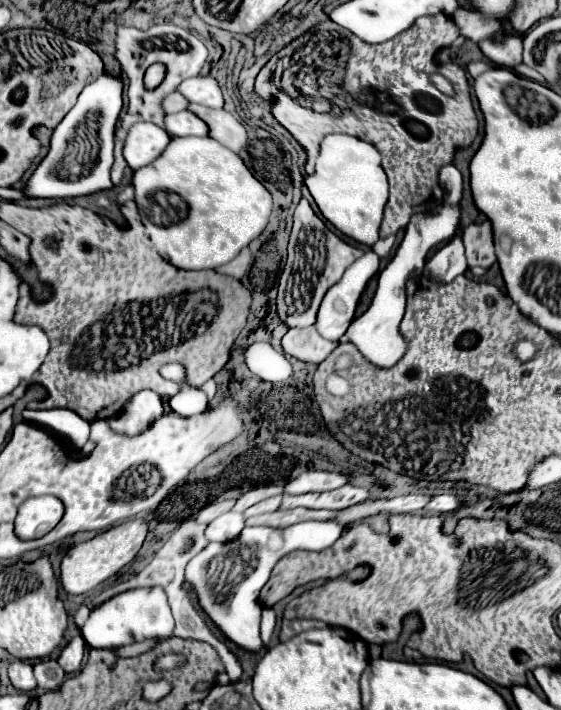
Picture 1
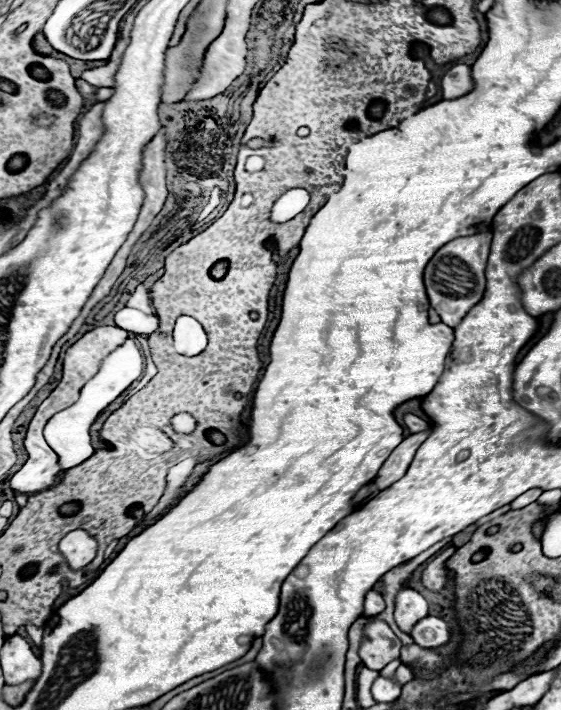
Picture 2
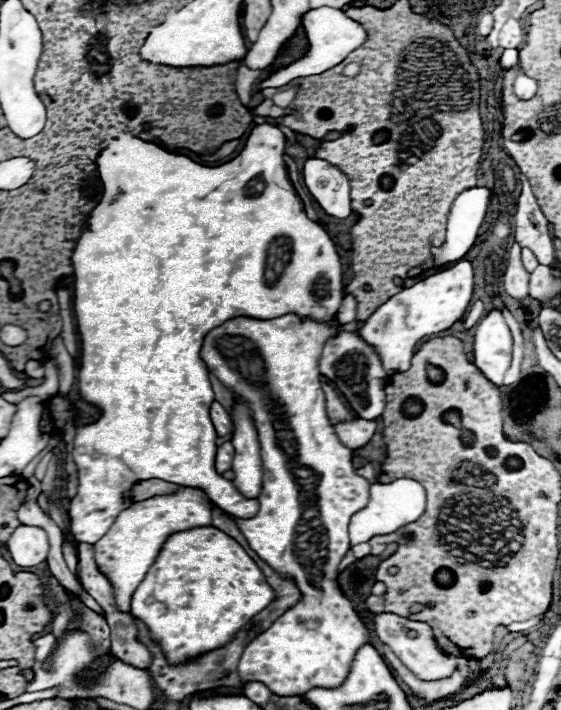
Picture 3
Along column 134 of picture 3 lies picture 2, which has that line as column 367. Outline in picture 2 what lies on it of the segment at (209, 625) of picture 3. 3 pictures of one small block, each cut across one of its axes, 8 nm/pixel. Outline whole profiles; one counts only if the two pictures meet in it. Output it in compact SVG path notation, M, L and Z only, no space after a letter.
M374 588L366 592L366 598L364 598L364 610L362 610L362 618L368 618L368 616L376 616L384 610L384 600L382 600L382 594L378 594Z

